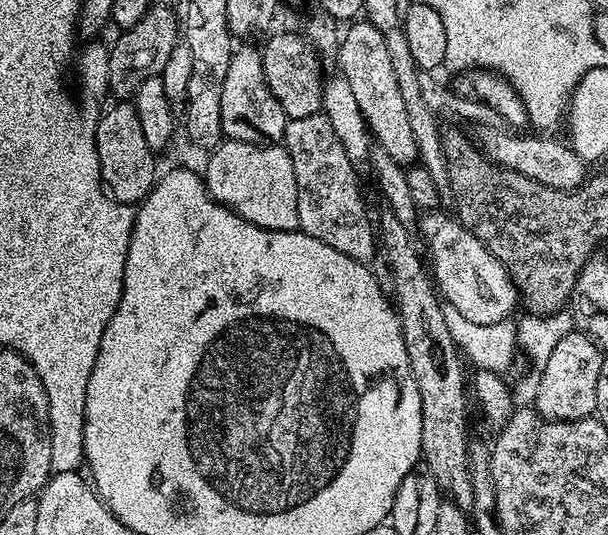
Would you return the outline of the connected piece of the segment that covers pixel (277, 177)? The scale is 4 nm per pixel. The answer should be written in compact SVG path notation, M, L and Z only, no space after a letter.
M224 139L209 157L212 158L202 169L202 176L215 201L235 209L239 217L263 229L287 233L299 230L298 183L294 179L294 163L283 144L251 145Z

